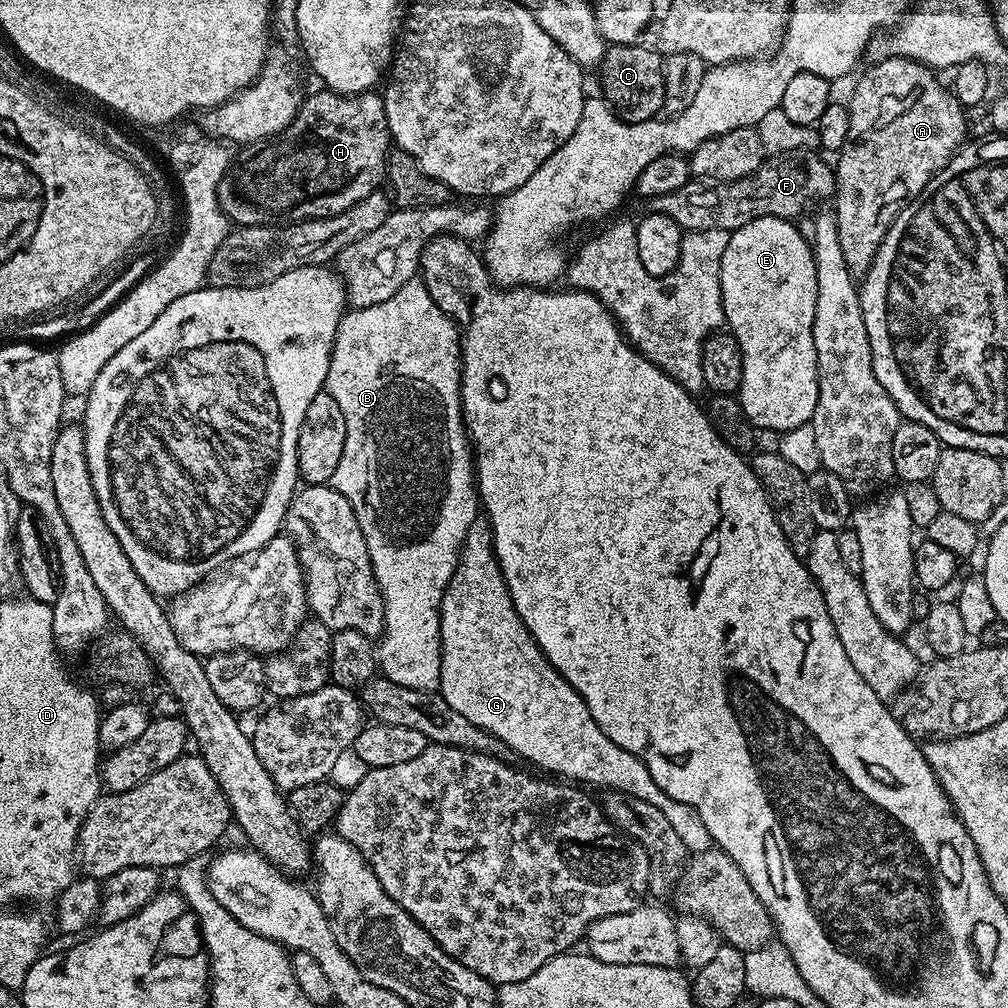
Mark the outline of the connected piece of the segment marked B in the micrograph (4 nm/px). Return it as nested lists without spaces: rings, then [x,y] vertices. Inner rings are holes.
[[[417,278],[406,282],[406,286],[402,286],[402,290],[398,290],[398,294],[394,294],[385,300],[379,300],[374,306],[345,311],[344,315],[340,318],[340,325],[336,331],[336,340],[332,344],[332,357],[330,358],[328,377],[324,383],[324,388],[328,395],[331,396],[332,401],[342,410],[344,421],[346,422],[346,442],[344,443],[342,458],[340,459],[340,468],[343,469],[343,472],[345,471],[344,484],[341,483],[338,489],[341,494],[351,499],[353,510],[356,511],[357,522],[360,524],[366,546],[369,548],[370,558],[372,559],[372,573],[376,575],[380,592],[384,598],[384,630],[378,640],[378,656],[436,656],[436,642],[440,639],[440,603],[444,597],[444,591],[447,590],[448,584],[452,580],[452,575],[456,572],[456,566],[460,562],[460,554],[464,546],[464,540],[468,537],[468,531],[472,529],[472,525],[477,523],[478,520],[478,516],[476,516],[476,508],[478,512],[478,481],[474,471],[474,460],[470,455],[470,437],[462,427],[462,405],[460,402],[460,386],[462,383],[460,358],[462,353],[460,350],[460,334],[461,329],[458,327],[456,321],[451,320],[450,317],[440,309],[438,301],[432,296],[432,291],[425,286],[423,279]],[[359,468],[364,468],[364,476],[359,472]]]

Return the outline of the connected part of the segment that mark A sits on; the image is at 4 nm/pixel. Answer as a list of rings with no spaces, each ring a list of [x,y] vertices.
[[[952,90],[928,92],[904,120],[896,120],[896,124],[884,128],[872,144],[864,144],[860,152],[852,152],[852,160],[848,160],[848,156],[838,156],[834,166],[834,215],[838,242],[853,277],[862,278],[867,274],[880,244],[900,213],[960,151],[968,132],[964,113],[965,106]]]

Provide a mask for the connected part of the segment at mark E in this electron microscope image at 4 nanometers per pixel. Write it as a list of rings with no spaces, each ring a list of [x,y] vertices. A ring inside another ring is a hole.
[[[777,216],[746,222],[746,226],[729,235],[720,263],[720,303],[724,306],[724,324],[742,350],[744,412],[757,429],[769,428],[774,434],[809,423],[819,396],[819,370],[812,333],[818,282],[811,243],[794,225],[792,220]]]

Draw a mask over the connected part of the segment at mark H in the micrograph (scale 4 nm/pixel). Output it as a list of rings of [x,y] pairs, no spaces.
[[[331,90],[319,91],[313,94],[312,100],[305,99],[301,103],[290,126],[283,128],[277,136],[245,147],[241,151],[244,153],[235,157],[234,166],[229,168],[218,189],[220,206],[233,225],[293,224],[299,220],[333,216],[354,206],[354,202],[362,202],[362,198],[381,187],[380,179],[385,179],[390,163],[390,137],[383,95],[372,90],[354,96]]]

